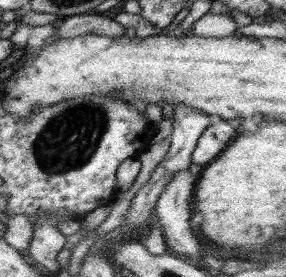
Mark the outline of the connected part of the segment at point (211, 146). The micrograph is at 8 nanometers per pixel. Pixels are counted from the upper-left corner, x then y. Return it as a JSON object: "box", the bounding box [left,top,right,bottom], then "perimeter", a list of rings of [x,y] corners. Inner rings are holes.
{"box":[192,122,238,166],"perimeter":[[[217,122],[209,125],[198,138],[192,154],[192,163],[206,166],[219,156],[219,153],[229,146],[238,135],[228,122]]]}

